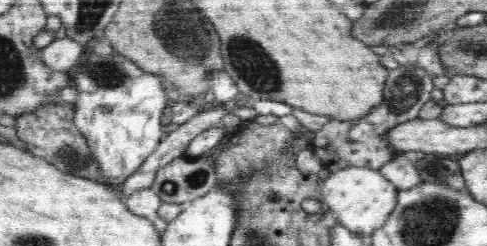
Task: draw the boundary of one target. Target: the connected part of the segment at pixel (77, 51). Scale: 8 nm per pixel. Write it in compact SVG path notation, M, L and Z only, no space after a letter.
M64 37L55 39L40 50L40 61L50 70L71 71L82 62L87 51L74 40Z

